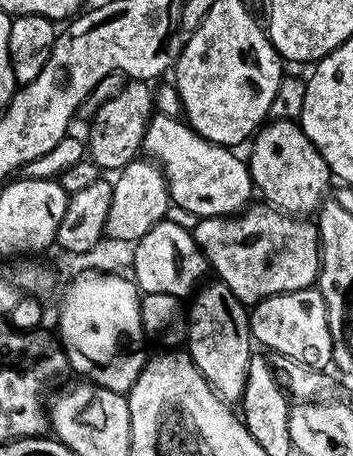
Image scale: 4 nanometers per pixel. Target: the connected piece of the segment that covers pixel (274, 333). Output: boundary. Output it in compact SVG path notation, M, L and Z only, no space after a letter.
M317 286L266 296L253 305L249 317L251 337L271 353L279 352L307 368L326 370L331 367L334 351L328 330L328 310Z

